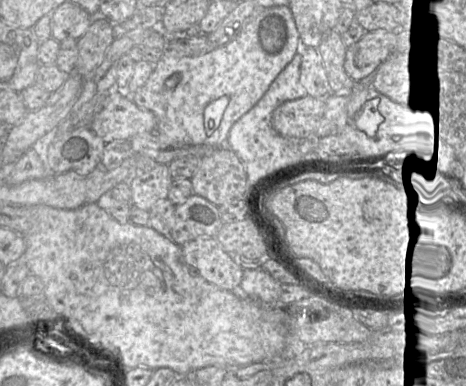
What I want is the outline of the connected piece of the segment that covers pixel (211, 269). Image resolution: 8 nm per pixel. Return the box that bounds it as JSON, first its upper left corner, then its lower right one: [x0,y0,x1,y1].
[181,237,244,292]

